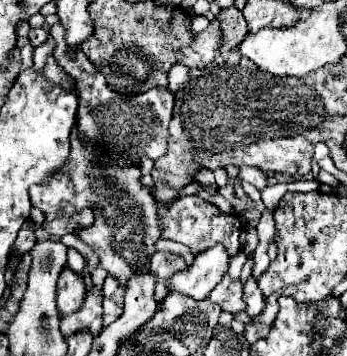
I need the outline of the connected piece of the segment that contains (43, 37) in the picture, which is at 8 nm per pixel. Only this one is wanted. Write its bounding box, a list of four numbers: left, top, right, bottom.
[28,28,49,48]

